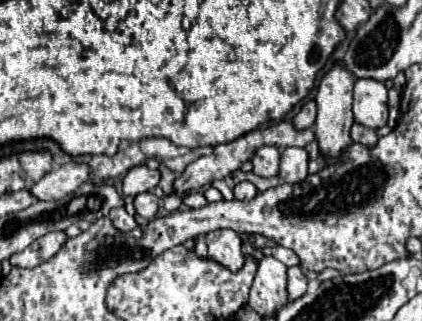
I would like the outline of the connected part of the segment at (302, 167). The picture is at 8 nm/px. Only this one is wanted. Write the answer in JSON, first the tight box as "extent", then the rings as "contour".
{"extent":[280,148,308,184],"contour":[[[286,148],[280,158],[280,180],[286,184],[304,182],[308,176],[308,154],[304,148]]]}

